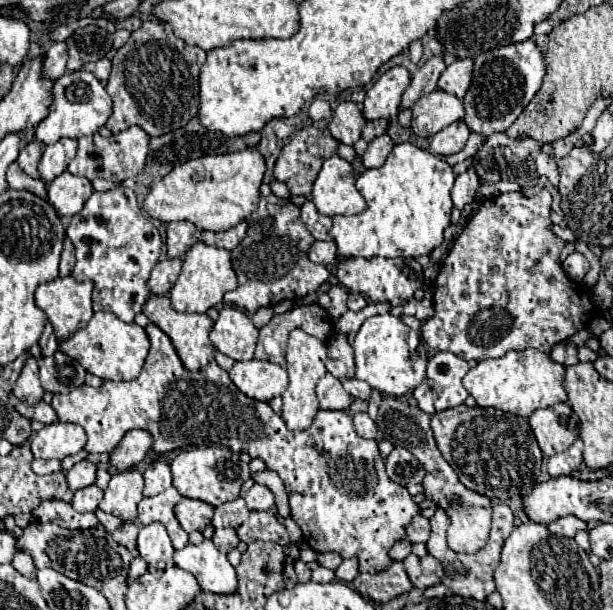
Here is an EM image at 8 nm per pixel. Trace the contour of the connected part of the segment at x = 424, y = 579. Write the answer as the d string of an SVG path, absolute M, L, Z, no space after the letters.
M409 553L403 559L403 565L405 565L405 571L407 571L411 583L419 589L427 589L431 585L437 585L443 577L443 567L431 555L417 557L417 555Z

